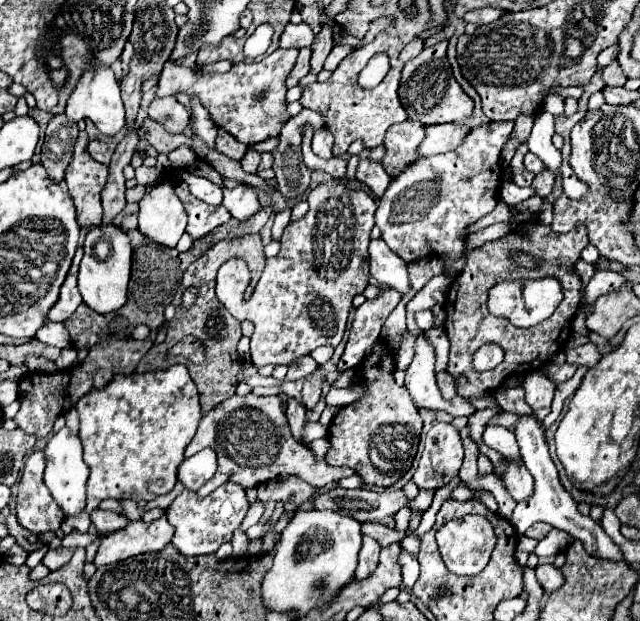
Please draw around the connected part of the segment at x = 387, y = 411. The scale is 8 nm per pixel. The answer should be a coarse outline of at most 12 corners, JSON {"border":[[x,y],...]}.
{"border":[[387,346],[361,365],[369,392],[335,414],[329,466],[367,486],[411,468],[423,426]]}

